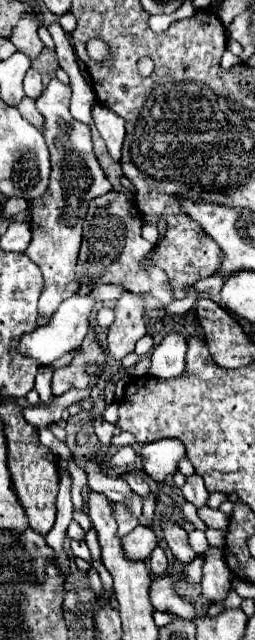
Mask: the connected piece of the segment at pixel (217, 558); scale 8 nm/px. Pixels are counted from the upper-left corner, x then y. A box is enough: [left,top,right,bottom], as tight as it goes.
[203,548,231,604]

